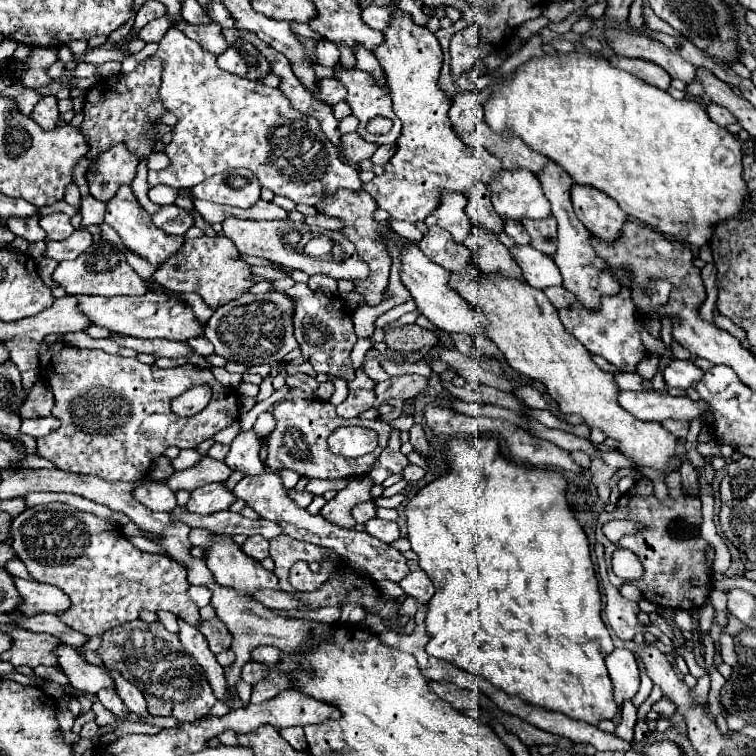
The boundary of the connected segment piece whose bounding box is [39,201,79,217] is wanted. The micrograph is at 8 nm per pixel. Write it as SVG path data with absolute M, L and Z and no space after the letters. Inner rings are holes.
M59 201L59 203L53 203L53 205L39 207L39 213L41 213L41 217L43 217L43 215L49 215L49 213L57 213L57 211L61 211L61 213L67 213L67 215L73 215L73 213L77 213L79 209L77 209L77 207L71 207L71 205L67 205L65 201Z

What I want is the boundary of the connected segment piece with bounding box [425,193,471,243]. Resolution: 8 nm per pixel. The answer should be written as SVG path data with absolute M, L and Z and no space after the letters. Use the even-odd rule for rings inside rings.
M445 193L443 205L439 205L439 209L435 209L435 213L431 213L431 217L427 217L425 223L427 227L431 225L443 227L445 231L451 233L455 243L463 243L471 229L471 219L465 207L467 207L467 197L463 193Z

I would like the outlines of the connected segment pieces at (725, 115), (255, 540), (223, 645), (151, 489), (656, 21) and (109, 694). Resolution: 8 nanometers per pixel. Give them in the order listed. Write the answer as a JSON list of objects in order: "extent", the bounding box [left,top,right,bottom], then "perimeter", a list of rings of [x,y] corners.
[{"extent":[707,103,737,127],"perimeter":[[[711,103],[711,105],[707,107],[707,113],[709,113],[709,117],[711,117],[717,125],[721,125],[721,127],[727,127],[727,125],[731,125],[731,123],[737,123],[735,115],[731,115],[729,109],[725,109],[725,107],[721,107],[721,105],[715,105],[715,103]]]},{"extent":[241,535,269,561],"perimeter":[[[253,535],[253,537],[247,537],[247,541],[241,545],[241,549],[251,555],[253,559],[257,561],[263,561],[267,555],[269,555],[269,541],[259,537],[259,535]]]},{"extent":[201,618,231,653],"perimeter":[[[217,618],[210,621],[203,621],[201,623],[201,633],[207,637],[209,647],[211,647],[213,653],[225,651],[231,645],[231,633],[227,631],[227,627],[223,625],[223,622]]]},{"extent":[131,481,177,513],"perimeter":[[[149,481],[149,483],[141,483],[139,487],[135,487],[131,491],[133,499],[143,503],[145,507],[149,509],[155,509],[155,511],[165,511],[169,513],[175,505],[177,505],[177,499],[175,499],[175,493],[161,481]]]},{"extent":[643,6,681,36],"perimeter":[[[649,6],[644,7],[643,17],[647,27],[654,31],[661,31],[673,36],[681,35],[678,31],[675,31],[675,29],[673,29],[667,22],[657,17]]]},{"extent":[97,689,129,717],"perimeter":[[[101,689],[101,691],[97,693],[97,697],[99,697],[99,701],[103,703],[103,707],[107,707],[109,711],[113,711],[117,717],[125,717],[125,715],[127,715],[129,709],[123,705],[117,689]]]}]

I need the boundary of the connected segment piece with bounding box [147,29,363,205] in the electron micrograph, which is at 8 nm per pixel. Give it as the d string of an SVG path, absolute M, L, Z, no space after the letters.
M169 29L157 45L157 51L147 59L159 59L163 63L159 97L165 109L177 115L177 125L171 131L171 143L165 145L165 153L171 159L171 165L163 171L149 171L149 187L159 183L175 189L195 187L217 173L239 167L253 171L261 187L267 187L275 195L283 195L293 203L303 205L317 205L323 199L333 197L337 189L359 191L363 187L359 171L339 161L337 147L331 145L327 137L323 137L319 121L315 121L313 117L303 117L303 113L293 109L281 89L265 87L245 77L225 73L217 67L215 55L203 49L199 43L191 41L183 31Z

